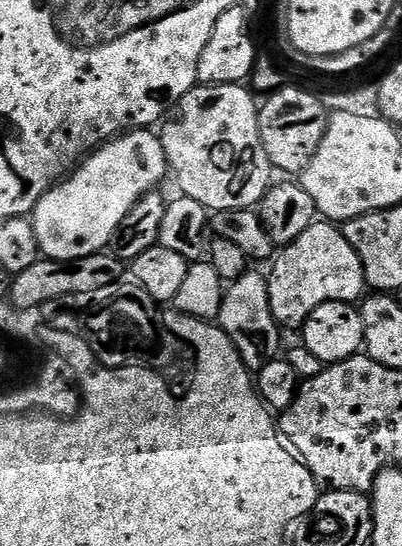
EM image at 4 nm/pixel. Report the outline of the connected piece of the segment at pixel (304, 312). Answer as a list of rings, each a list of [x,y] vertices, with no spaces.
[[[325,219],[315,220],[304,235],[285,246],[273,258],[270,267],[268,303],[276,323],[283,330],[301,330],[316,307],[333,301],[357,302],[368,289],[360,255],[352,251],[352,243],[344,239],[341,228]]]

